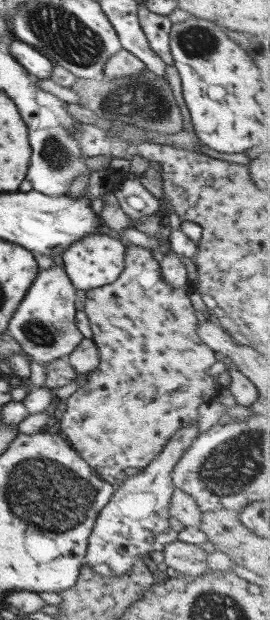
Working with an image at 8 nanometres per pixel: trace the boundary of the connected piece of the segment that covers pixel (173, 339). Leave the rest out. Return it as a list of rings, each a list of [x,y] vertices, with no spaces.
[[[131,246],[125,250],[125,266],[122,273],[114,283],[94,288],[86,292],[84,311],[88,316],[94,340],[99,349],[100,363],[97,372],[87,377],[86,383],[79,387],[67,400],[64,401],[65,413],[62,414],[60,421],[61,431],[64,438],[70,442],[71,447],[92,466],[92,470],[104,479],[107,483],[116,486],[118,475],[128,467],[136,467],[140,471],[150,464],[155,458],[166,449],[168,442],[184,429],[186,425],[198,422],[198,408],[202,403],[210,403],[217,397],[223,388],[210,374],[209,369],[217,362],[215,351],[206,345],[197,334],[197,327],[201,320],[201,316],[197,313],[190,302],[190,294],[195,291],[190,283],[184,284],[182,287],[174,289],[168,282],[165,282],[161,272],[159,262],[152,256],[152,249],[142,246]]]

